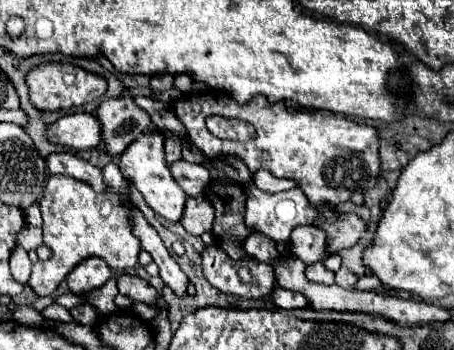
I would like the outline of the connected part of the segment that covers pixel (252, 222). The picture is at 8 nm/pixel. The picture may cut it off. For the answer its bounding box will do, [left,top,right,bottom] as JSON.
[244,183,338,243]

